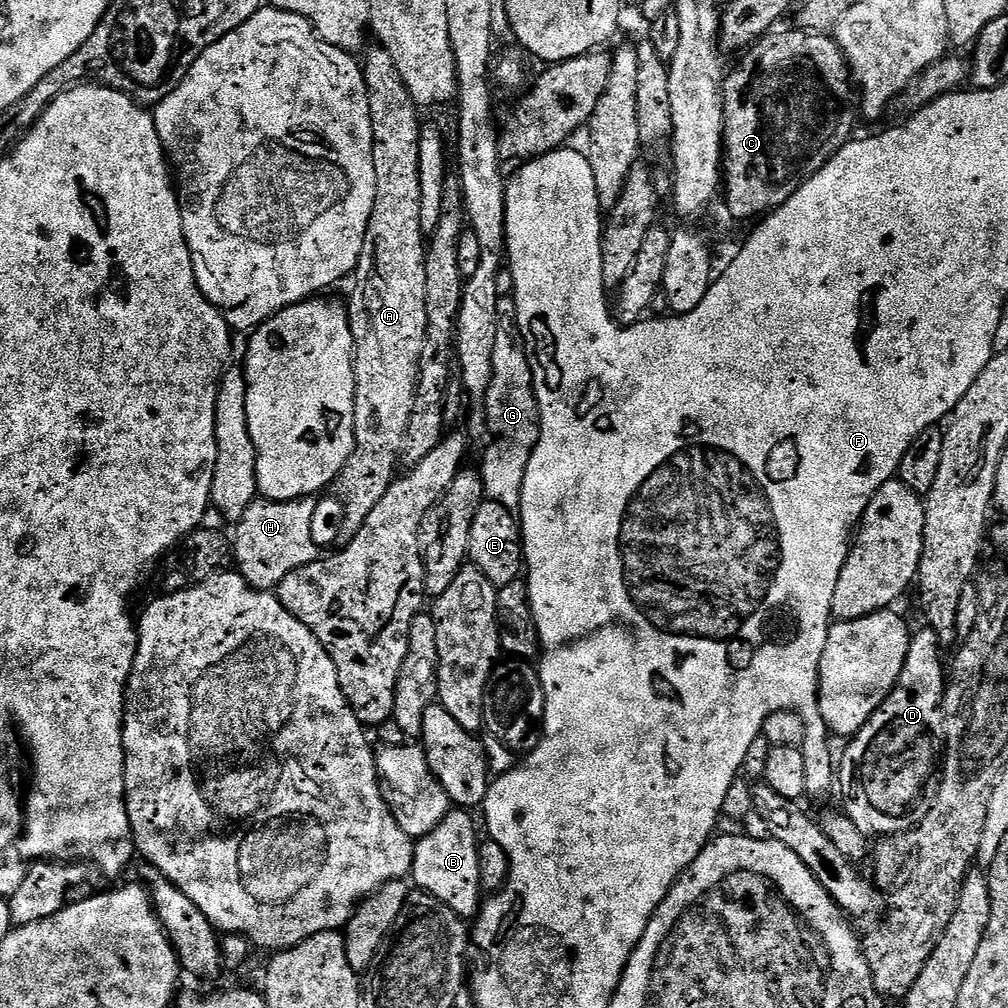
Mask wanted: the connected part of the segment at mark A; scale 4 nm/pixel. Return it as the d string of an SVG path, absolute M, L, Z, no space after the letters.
M369 47L362 56L364 84L368 87L368 117L372 120L372 171L376 173L376 194L371 201L370 222L360 261L356 263L352 297L346 300L348 321L352 331L352 347L356 362L356 401L354 402L354 438L356 445L344 469L334 481L334 489L344 503L344 521L340 532L344 538L355 536L366 522L370 510L378 506L382 494L392 485L397 475L396 464L401 455L407 423L414 410L416 386L420 379L420 355L428 329L426 310L426 235L419 222L421 213L421 187L419 186L419 136L422 127L421 113L412 103L410 94L394 66L394 58L386 49Z

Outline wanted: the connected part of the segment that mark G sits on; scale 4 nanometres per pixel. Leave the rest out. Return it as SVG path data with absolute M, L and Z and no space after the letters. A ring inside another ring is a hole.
M515 335L512 336L500 336L494 346L492 383L482 405L491 442L484 454L480 473L485 499L500 503L509 511L517 513L520 509L526 468L540 440L540 407L537 405L532 367L529 365L524 343Z

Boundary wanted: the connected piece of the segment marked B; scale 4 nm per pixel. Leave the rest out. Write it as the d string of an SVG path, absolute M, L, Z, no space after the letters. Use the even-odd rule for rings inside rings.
M450 810L430 830L430 834L417 839L412 853L411 879L415 887L430 893L461 918L472 918L482 903L482 848L476 844L476 824L468 810Z

